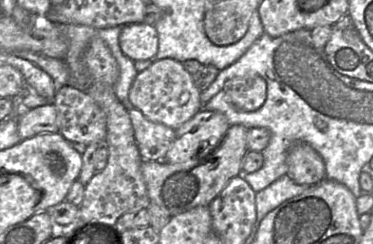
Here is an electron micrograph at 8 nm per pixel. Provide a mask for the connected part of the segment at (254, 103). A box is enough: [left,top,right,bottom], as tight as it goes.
[222,75,267,112]

